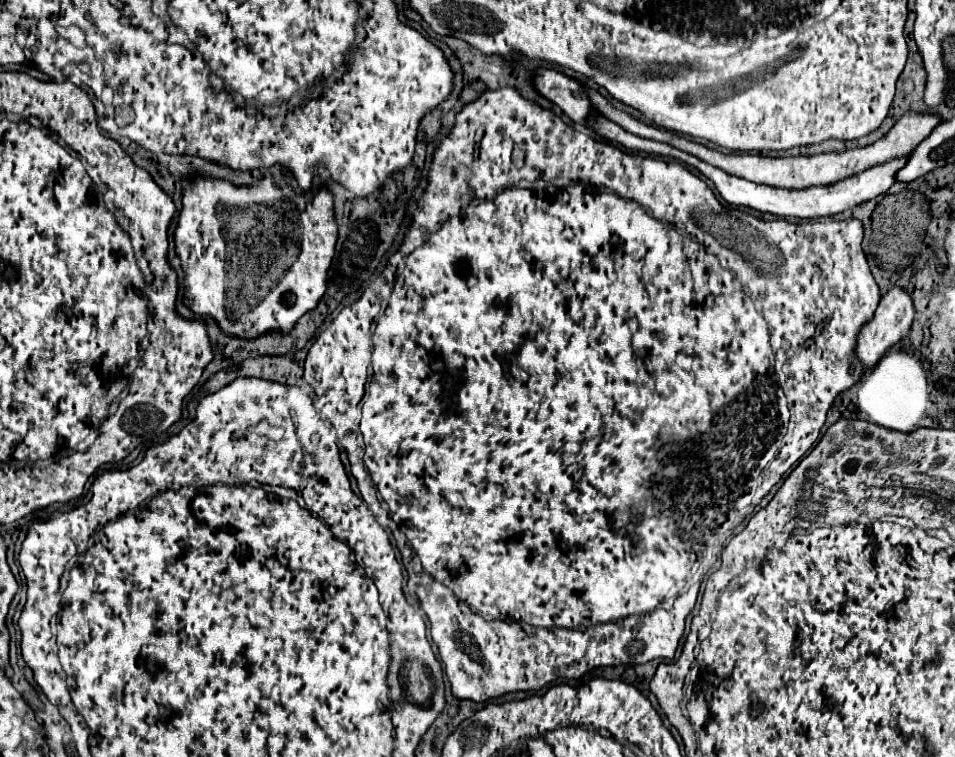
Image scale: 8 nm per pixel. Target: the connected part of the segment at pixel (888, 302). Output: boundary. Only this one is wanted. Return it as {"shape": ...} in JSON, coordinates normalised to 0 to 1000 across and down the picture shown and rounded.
{"shape":[[[933,380],[931,388],[923,394],[912,425],[908,425],[902,433],[899,446],[897,446],[897,473],[906,481],[906,486],[914,486],[923,476],[923,470],[931,465],[931,460],[935,460],[946,446],[950,446],[954,439],[956,423],[958,423],[958,402],[956,402],[954,388],[948,380]]]}

